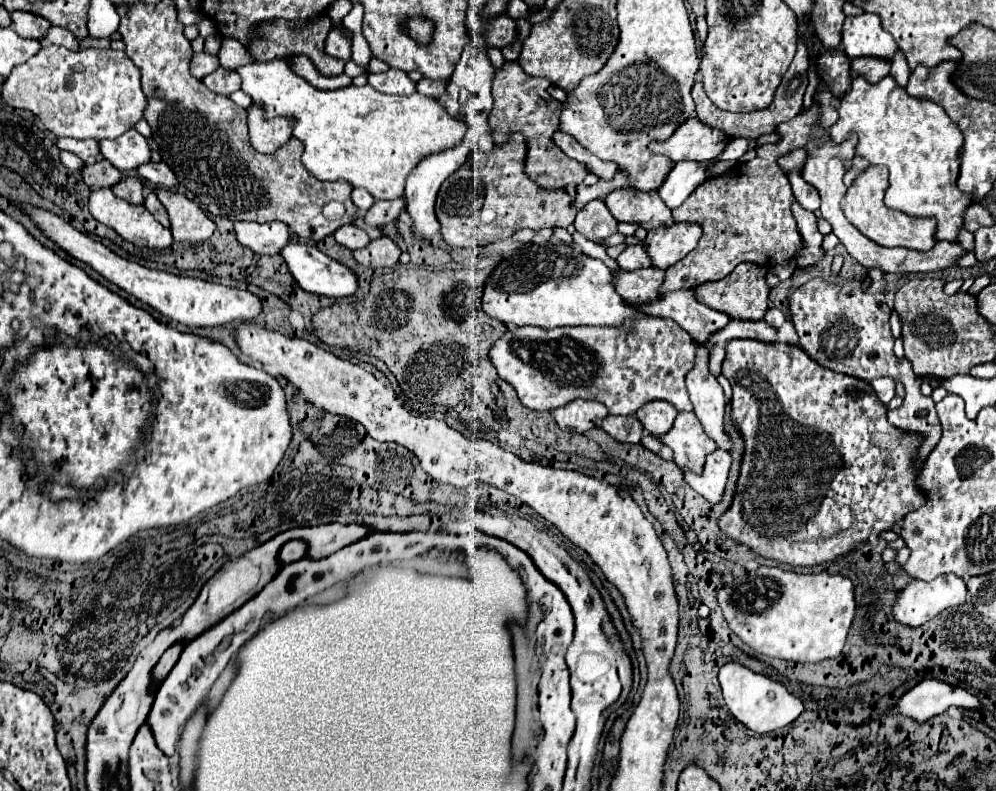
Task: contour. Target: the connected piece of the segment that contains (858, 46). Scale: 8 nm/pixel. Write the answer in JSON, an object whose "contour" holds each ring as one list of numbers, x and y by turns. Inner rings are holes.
{"contour":[[876,13,850,15,842,29,842,49,848,57,882,57,892,59,898,45,882,29]]}

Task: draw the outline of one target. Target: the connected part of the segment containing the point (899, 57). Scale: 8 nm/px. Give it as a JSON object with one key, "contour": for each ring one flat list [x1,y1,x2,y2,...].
{"contour":[[898,49,898,53,894,55,894,59,892,59,892,71,890,71,902,85,906,85,908,83,908,77,910,77,910,67,908,67,908,63,906,63,906,57,904,57,904,53]]}

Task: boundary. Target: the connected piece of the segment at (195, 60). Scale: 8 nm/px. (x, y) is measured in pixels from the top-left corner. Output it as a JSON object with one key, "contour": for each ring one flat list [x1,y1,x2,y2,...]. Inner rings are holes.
{"contour":[[198,53,198,55,194,55,194,57,192,57,190,73,192,73,196,79,202,79,202,77,206,77,206,75,214,73,218,67,220,67,218,57,208,55,208,53]]}

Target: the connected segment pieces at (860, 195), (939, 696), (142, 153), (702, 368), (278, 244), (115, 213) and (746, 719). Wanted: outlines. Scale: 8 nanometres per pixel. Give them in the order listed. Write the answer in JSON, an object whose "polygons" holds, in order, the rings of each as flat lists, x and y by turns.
{"polygons":[[[868,167,850,187,848,193,842,201,842,209,846,219,860,231,864,233,868,239,872,239,874,243,882,245,882,247,908,247,908,249,916,249,916,251,928,251,936,245,936,225,932,219,918,219,918,217,910,217,904,215,900,211,892,211,884,205,884,193,888,187,888,179,886,173,876,169,876,167]],[[924,679,908,689,892,707,888,707,884,715,904,715,916,723,926,723,928,719,944,713,952,705,962,709,978,709,980,701,962,687,948,685,938,679]],[[136,129,120,135,118,139,100,141,102,157,108,159,120,171,138,169,144,163,150,163,150,145]],[[706,345,696,347,696,359,692,369,686,375,686,385,690,393,690,401,694,405,694,413,700,419,708,437,716,441,720,449,730,449,730,439,724,433,724,409,726,397,716,381,716,377,708,369,708,349]],[[282,221,270,223,234,223,236,237,242,245,260,255,276,255,290,243,290,227]],[[98,189,98,191,92,191,90,195,90,213,104,225,112,227,118,231,118,235,122,235,126,241,134,243,134,245,140,245,140,247,154,247,154,249,164,249,172,243,172,233,168,227,160,225,152,213,148,213,148,209,144,205,132,205,124,199,118,199,110,189]],[[734,661,726,663,720,669,718,679,720,679,724,701,730,709,730,713,754,733,762,735,762,733,770,733,774,729,780,729,780,727,792,723,804,711,802,701,798,697,794,697,784,685,772,681,766,675,754,673,740,663,734,663]]]}

